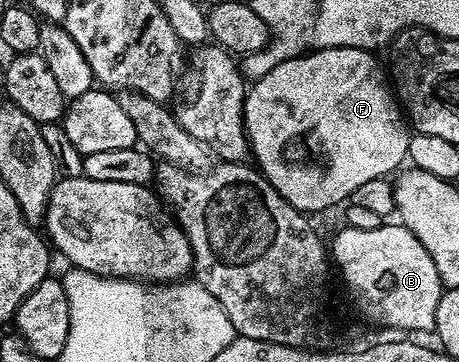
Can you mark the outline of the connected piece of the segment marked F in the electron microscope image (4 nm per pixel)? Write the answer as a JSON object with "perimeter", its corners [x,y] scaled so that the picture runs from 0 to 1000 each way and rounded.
{"perimeter":[[[704,133],[675,138],[658,152],[638,155],[630,166],[608,171],[573,215],[549,224],[534,271],[534,370],[542,381],[549,439],[558,461],[586,494],[590,514],[621,550],[636,575],[647,575],[660,591],[699,586],[706,575],[725,575],[732,564],[749,566],[769,544],[782,514],[808,503],[808,492],[845,489],[847,475],[863,478],[885,450],[891,425],[893,345],[878,318],[878,301],[852,240],[850,213],[841,191],[819,166],[810,141],[791,133]]]}

